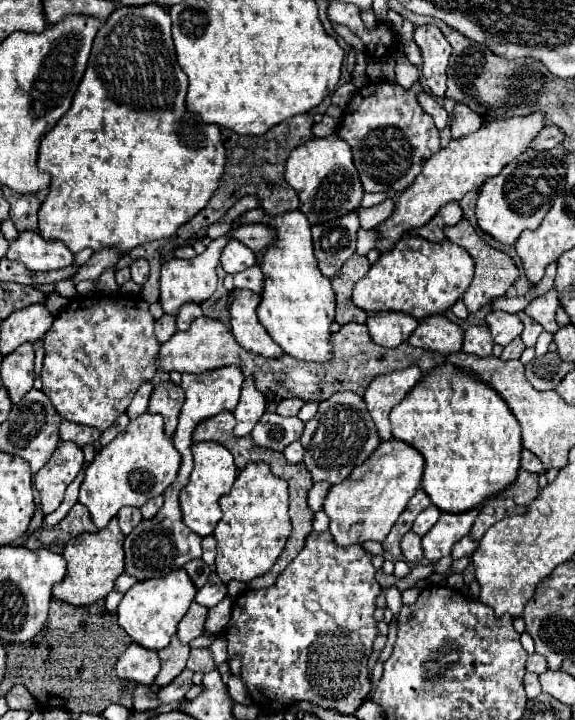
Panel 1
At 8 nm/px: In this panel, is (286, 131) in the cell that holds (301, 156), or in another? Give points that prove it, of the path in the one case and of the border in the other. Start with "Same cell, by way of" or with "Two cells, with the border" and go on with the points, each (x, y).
Two cells, with the border (300, 210), (299, 195), (297, 191), (294, 191), (293, 187), (289, 186), (285, 178), (285, 166), (291, 152), (297, 146), (314, 138)

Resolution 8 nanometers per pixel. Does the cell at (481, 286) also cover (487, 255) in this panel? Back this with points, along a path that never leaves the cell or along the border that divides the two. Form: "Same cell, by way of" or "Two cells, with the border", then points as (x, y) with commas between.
Same cell, by way of (490, 272)

